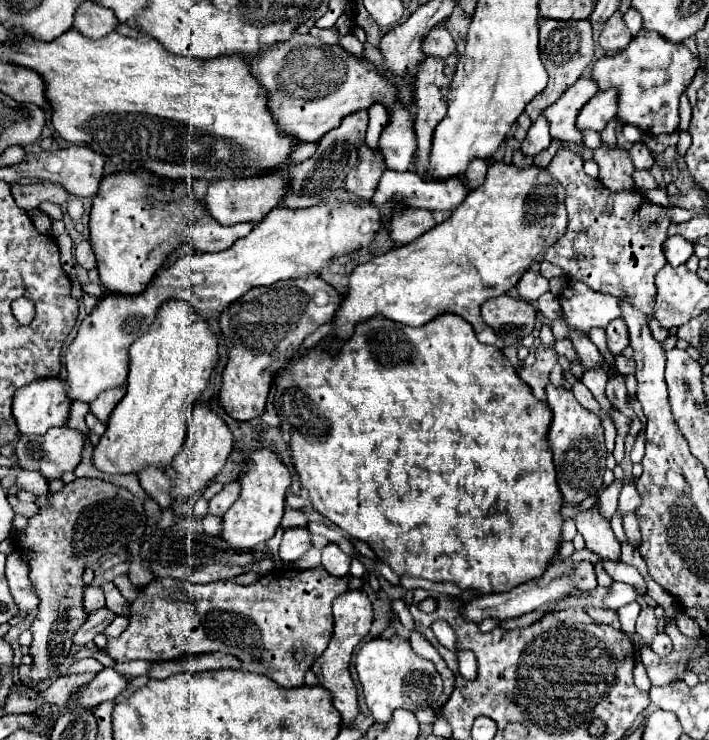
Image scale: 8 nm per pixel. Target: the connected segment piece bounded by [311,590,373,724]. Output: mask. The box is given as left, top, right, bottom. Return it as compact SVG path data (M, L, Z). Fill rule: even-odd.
M347 590L343 596L335 598L335 600L333 600L333 618L335 618L335 628L333 628L331 642L329 642L327 650L313 662L311 670L315 672L315 676L317 676L317 672L319 672L319 682L321 682L321 686L331 692L333 706L341 712L343 722L349 724L349 722L359 714L359 708L357 708L357 690L355 690L355 684L353 684L351 674L349 674L349 662L351 662L351 654L353 654L355 646L363 640L363 636L369 632L371 622L373 622L373 608L371 608L371 600L369 600L367 592L365 592L365 590Z

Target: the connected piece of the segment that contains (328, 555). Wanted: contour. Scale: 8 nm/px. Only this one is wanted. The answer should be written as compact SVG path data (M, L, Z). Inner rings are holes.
M327 544L323 548L323 556L321 556L321 566L331 574L331 576L347 576L349 572L349 556L345 552L341 552L341 548L337 544Z

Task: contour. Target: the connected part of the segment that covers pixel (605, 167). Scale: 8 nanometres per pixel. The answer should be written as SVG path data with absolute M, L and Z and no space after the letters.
M605 144L595 150L595 162L599 164L599 180L609 192L619 190L635 190L635 182L631 178L633 174L633 162L629 160L627 150L621 148L607 148Z

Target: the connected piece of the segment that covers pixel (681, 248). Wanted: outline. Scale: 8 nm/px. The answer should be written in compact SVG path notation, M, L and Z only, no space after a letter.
M671 236L663 244L663 252L665 252L665 258L671 266L681 266L693 254L693 244L683 240L683 236Z

